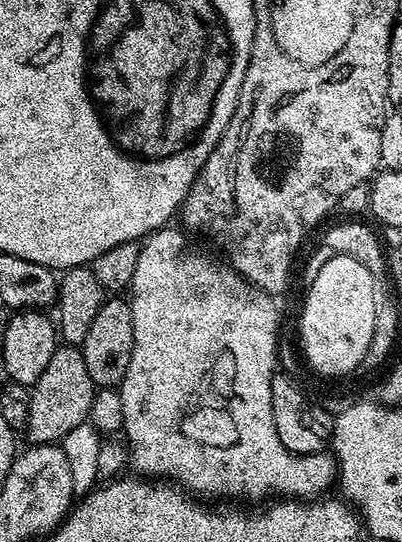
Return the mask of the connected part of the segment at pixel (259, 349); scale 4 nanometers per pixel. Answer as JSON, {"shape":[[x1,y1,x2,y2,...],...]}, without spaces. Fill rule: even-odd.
{"shape":[[167,225,161,227,158,231,153,231,151,235,146,236,141,240,142,248,140,249,140,262,136,265,136,273,132,277,130,286,128,288,128,302,132,309,132,329,134,330,134,348,132,349,132,361,128,365,128,373,124,377,124,381,121,385,122,400,124,401,124,425,122,431,126,439,130,442,130,463,135,467,137,474,142,477,157,477,162,481,176,481,177,486,185,489,191,496,194,497,206,497,202,495,211,495,214,499,230,499,233,495,243,495,246,499,266,499,271,497,293,497,299,501,313,501,319,497,325,496,326,491,330,486,334,487,336,483,336,476,339,474,339,467,335,460,335,456,330,453,319,453,317,455,297,455,292,453,288,449,284,449,284,445,280,441,280,433,276,433,276,421,272,421,272,377,276,373,276,367,274,362,278,359,278,307,276,304,275,296,266,294,265,291,249,283,239,271,235,271,229,263,225,261,219,261,217,263,214,259,209,259,206,255,201,255,198,251,193,251,190,248,190,243,185,239,187,236,183,234,177,226]]}

